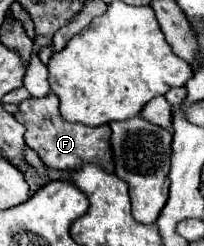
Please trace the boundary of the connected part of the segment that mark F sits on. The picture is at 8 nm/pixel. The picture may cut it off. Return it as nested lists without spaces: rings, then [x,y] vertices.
[[[48,94],[44,98],[30,98],[20,104],[20,112],[16,114],[16,120],[26,126],[24,142],[38,152],[40,160],[48,168],[58,168],[58,170],[76,170],[84,164],[98,164],[106,172],[114,172],[114,162],[112,162],[112,148],[110,148],[110,126],[84,126],[84,124],[70,124],[66,122],[60,112],[58,112],[58,98],[54,94]]]

